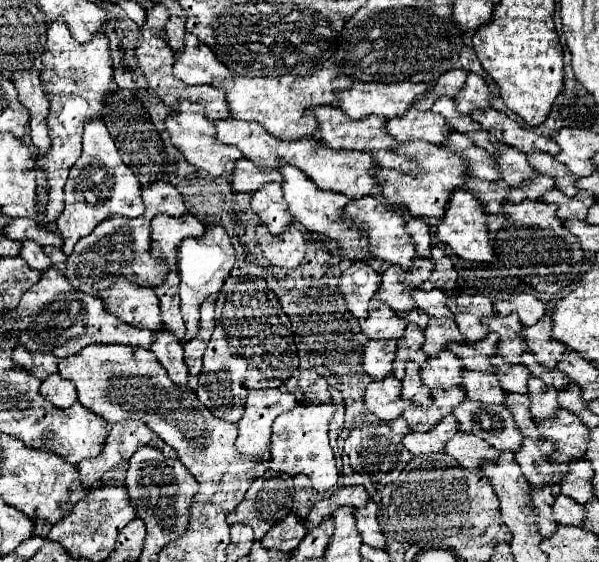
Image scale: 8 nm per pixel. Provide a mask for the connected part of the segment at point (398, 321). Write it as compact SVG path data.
M381 303L379 309L373 309L367 319L361 321L361 331L369 339L401 339L407 321L401 319L389 305Z

